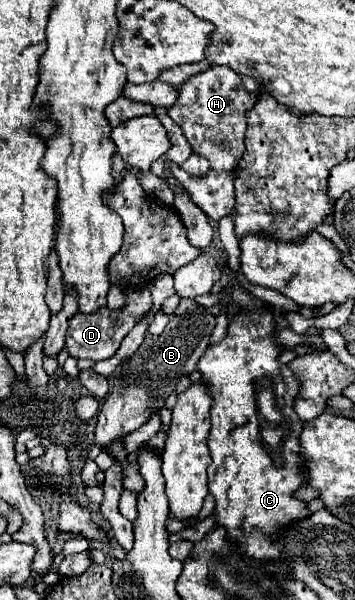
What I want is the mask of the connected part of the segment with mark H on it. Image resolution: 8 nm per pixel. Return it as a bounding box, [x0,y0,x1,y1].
[169,66,255,170]

